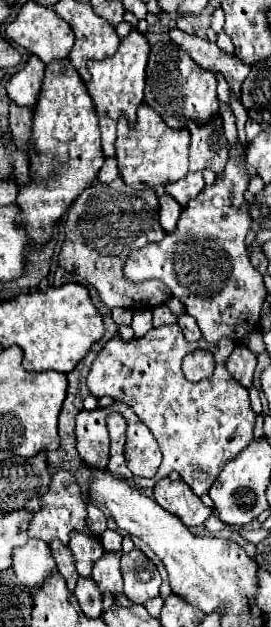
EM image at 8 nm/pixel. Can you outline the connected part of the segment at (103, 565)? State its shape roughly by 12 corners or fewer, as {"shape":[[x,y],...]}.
{"shape":[[107,552],[93,566],[93,582],[117,606],[129,606],[119,572],[121,552]]}

